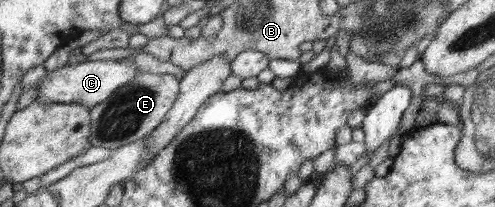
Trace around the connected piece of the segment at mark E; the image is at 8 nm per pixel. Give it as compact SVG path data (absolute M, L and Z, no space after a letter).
M139 73L134 81L120 88L108 101L92 108L92 136L95 146L116 150L142 140L163 123L179 98L180 79L174 75Z

